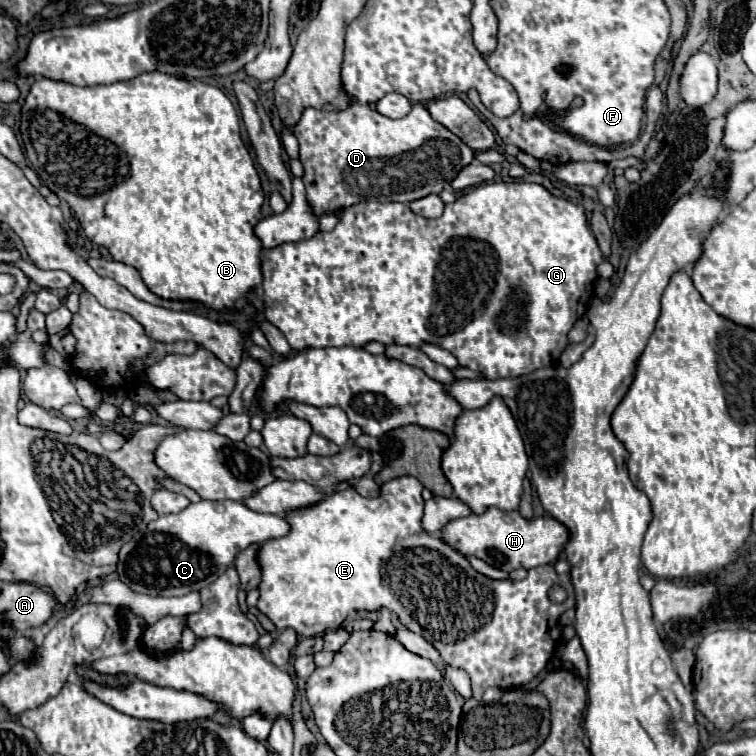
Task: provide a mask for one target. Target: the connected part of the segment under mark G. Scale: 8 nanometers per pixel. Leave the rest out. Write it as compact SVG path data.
M487 182L481 184L453 204L445 206L443 216L427 220L415 216L407 204L399 202L361 202L349 206L341 214L341 222L331 232L317 232L311 240L279 244L277 248L263 252L263 316L267 322L277 326L287 338L293 350L305 348L327 348L327 346L365 346L373 340L389 344L417 346L421 342L441 346L449 350L461 366L481 372L485 378L515 378L521 374L535 372L545 366L555 366L561 352L567 348L567 332L573 328L577 318L587 312L593 296L593 284L597 280L597 266L603 262L599 244L591 232L583 206L577 206L565 198L551 196L543 186L529 182Z

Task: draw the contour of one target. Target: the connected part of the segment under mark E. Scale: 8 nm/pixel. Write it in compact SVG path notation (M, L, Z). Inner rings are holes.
M401 476L383 484L377 498L363 498L353 488L333 490L323 496L317 504L289 510L285 520L291 530L283 538L267 540L257 552L261 560L261 584L257 608L271 618L277 630L295 628L299 636L321 636L327 630L337 630L345 622L351 610L379 610L389 608L399 616L411 632L421 634L429 640L445 658L447 664L463 668L473 684L473 698L481 700L489 686L499 690L521 688L539 676L551 654L553 644L561 636L557 618L575 606L575 592L569 574L559 576L551 564L531 568L527 578L521 582L513 580L491 580L469 566L469 560L449 548L437 536L429 536L421 530L423 498L421 482L413 476ZM397 554L397 578L393 570L393 558ZM553 584L567 592L565 604L553 604L549 600L549 588Z

